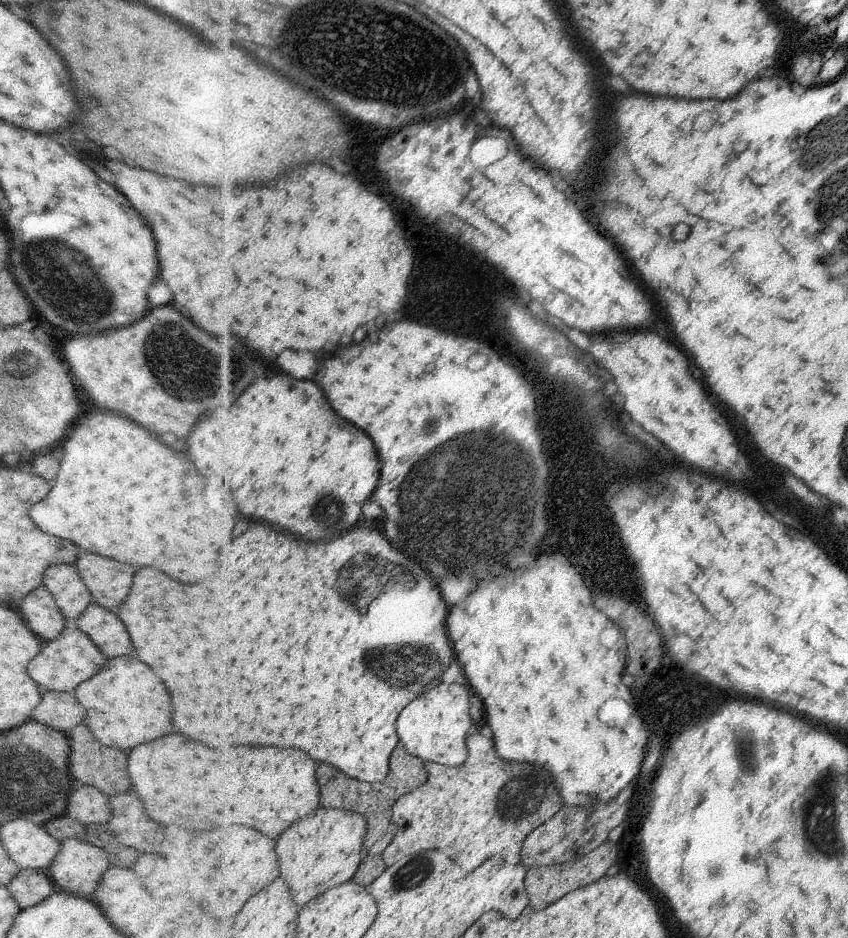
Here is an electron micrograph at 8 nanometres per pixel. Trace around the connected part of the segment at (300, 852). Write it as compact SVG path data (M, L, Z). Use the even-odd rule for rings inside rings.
M320 807L306 820L291 826L277 841L282 877L288 880L295 899L305 907L327 890L350 882L366 859L364 844L368 820L359 810Z

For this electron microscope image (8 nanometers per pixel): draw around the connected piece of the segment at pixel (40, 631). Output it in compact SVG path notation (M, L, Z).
M44 585L28 594L16 608L27 627L40 637L43 644L58 638L64 627L69 624L62 616L54 596Z

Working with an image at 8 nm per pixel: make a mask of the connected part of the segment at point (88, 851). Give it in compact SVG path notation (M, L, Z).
M68 839L61 842L48 873L57 889L88 898L109 869L109 854L90 843Z

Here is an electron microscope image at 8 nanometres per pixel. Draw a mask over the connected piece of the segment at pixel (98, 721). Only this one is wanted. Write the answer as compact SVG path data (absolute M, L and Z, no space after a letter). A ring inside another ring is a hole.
M136 654L108 659L100 672L80 683L75 690L75 695L87 710L83 722L92 731L94 738L105 747L129 753L144 742L152 742L152 740L158 740L160 736L170 734L174 728L172 726L170 694L166 692L164 682L144 662L140 662L136 658Z

